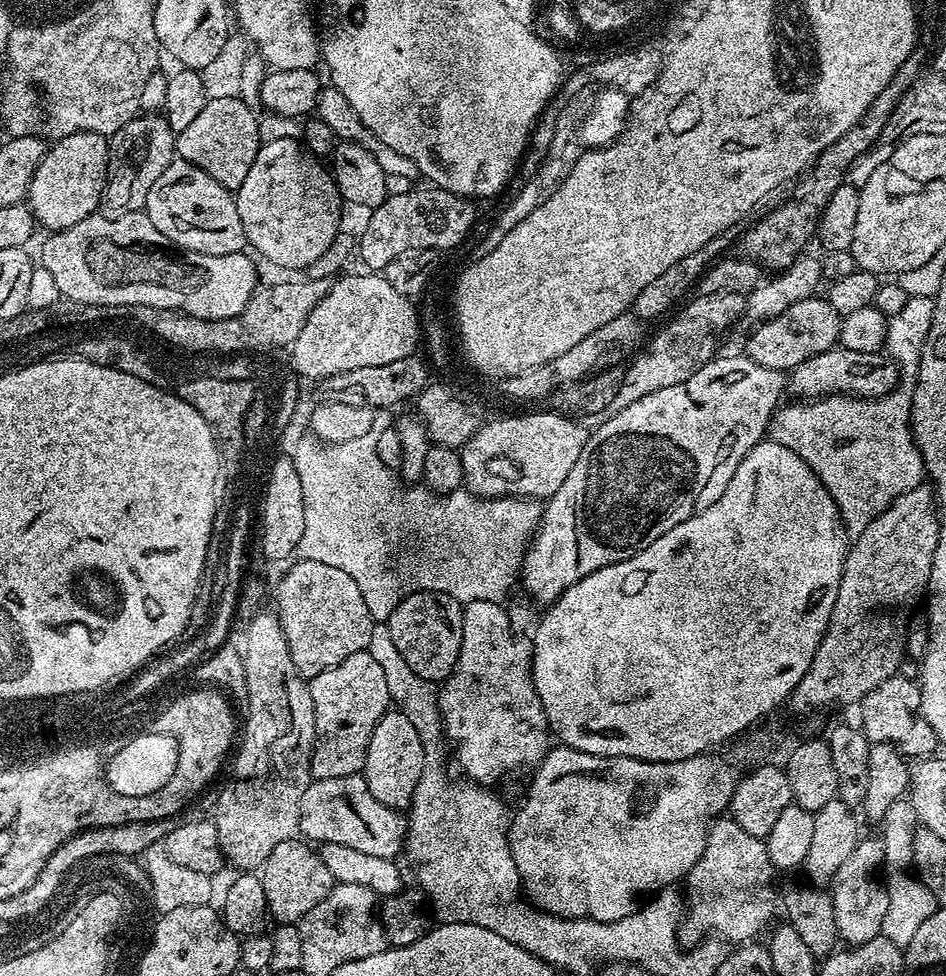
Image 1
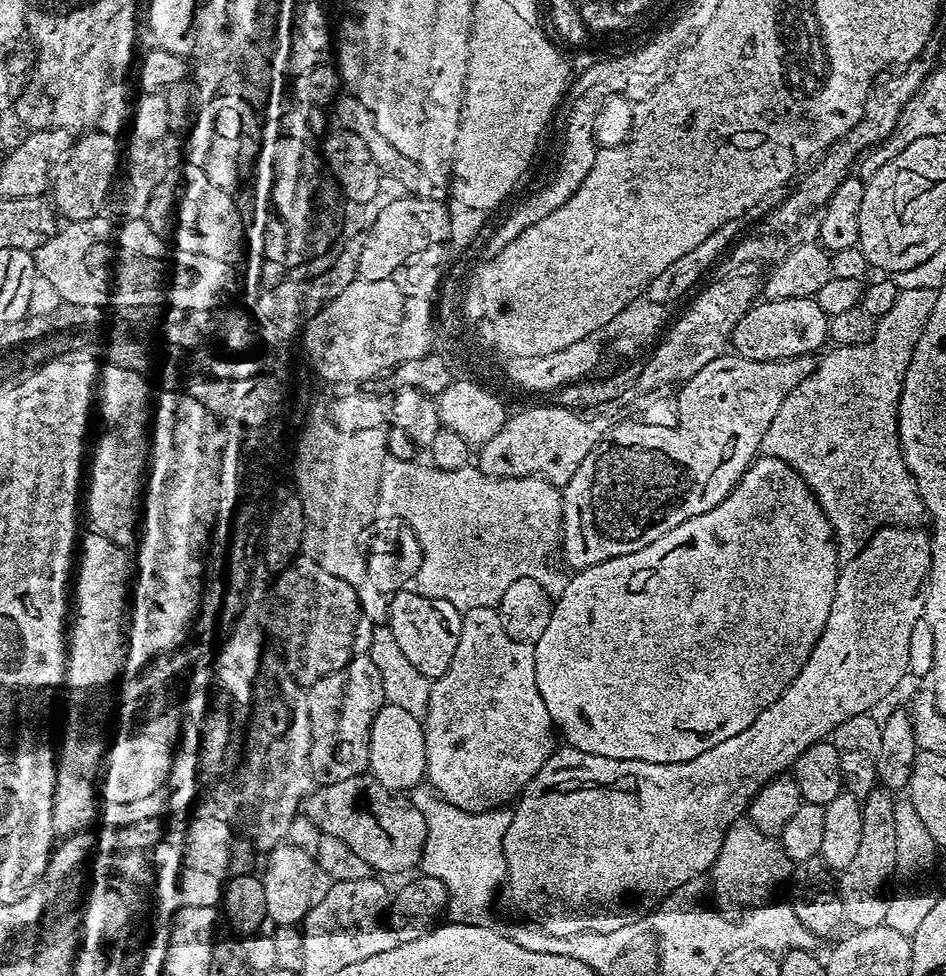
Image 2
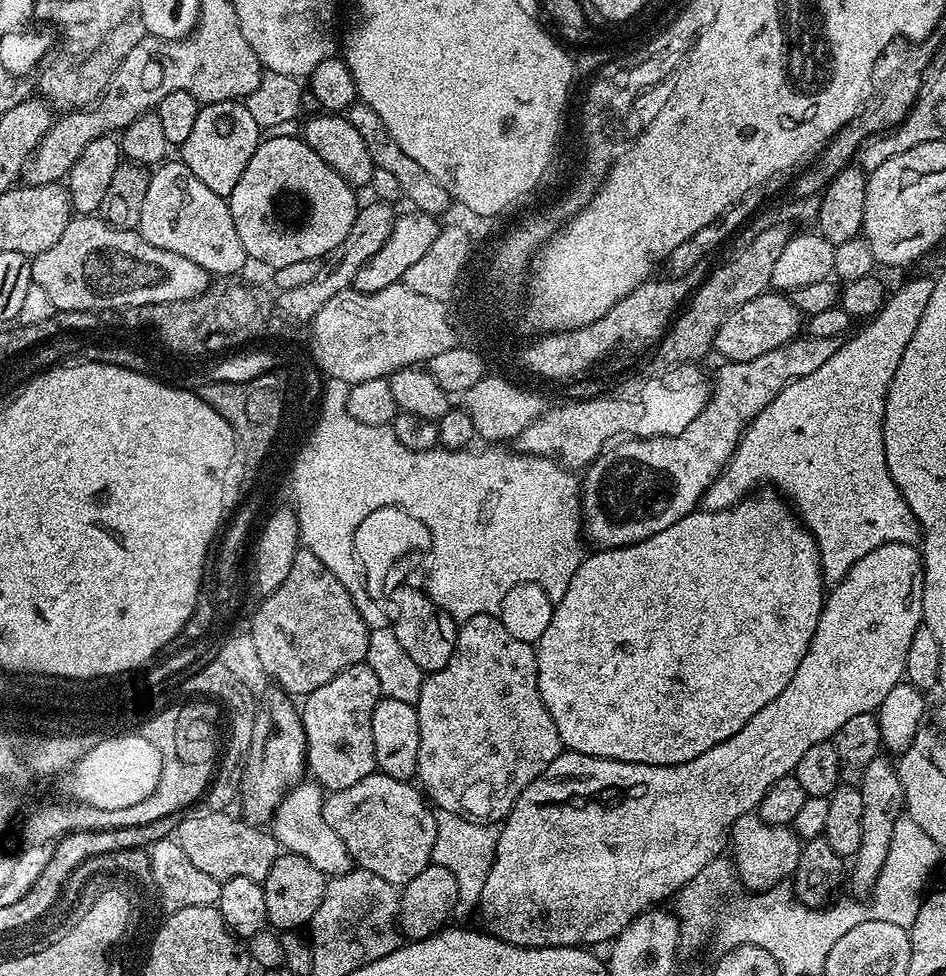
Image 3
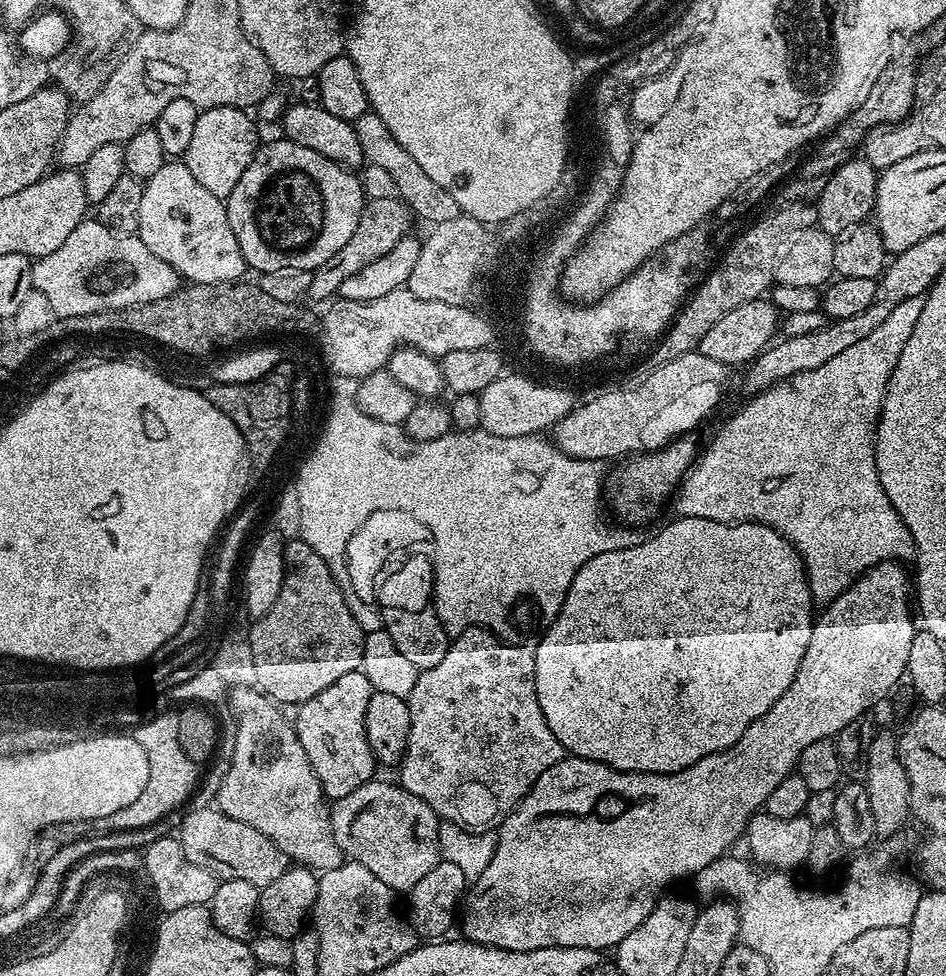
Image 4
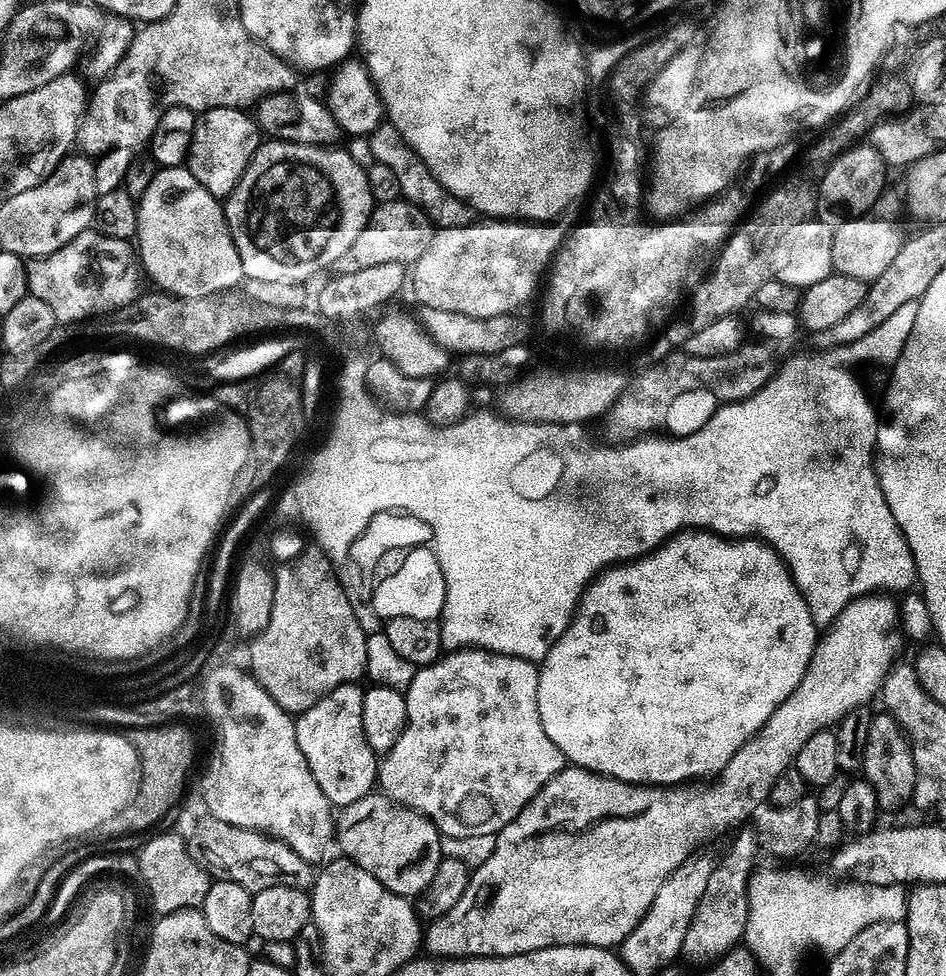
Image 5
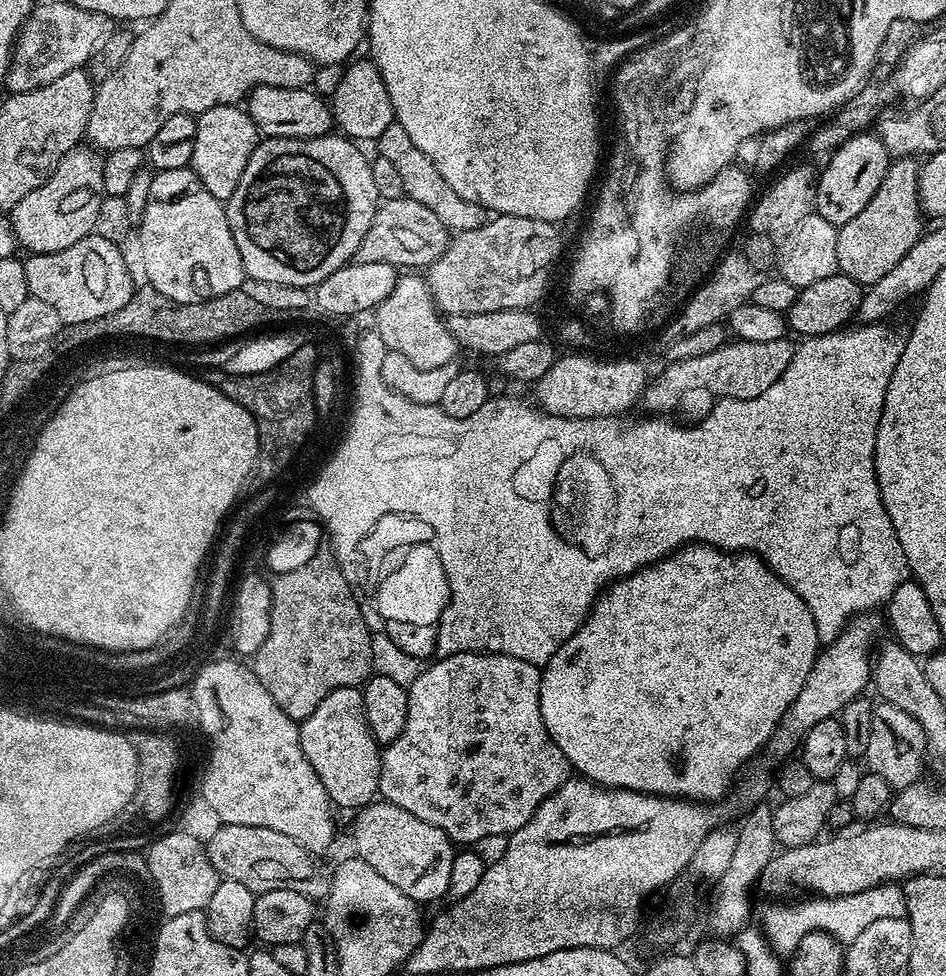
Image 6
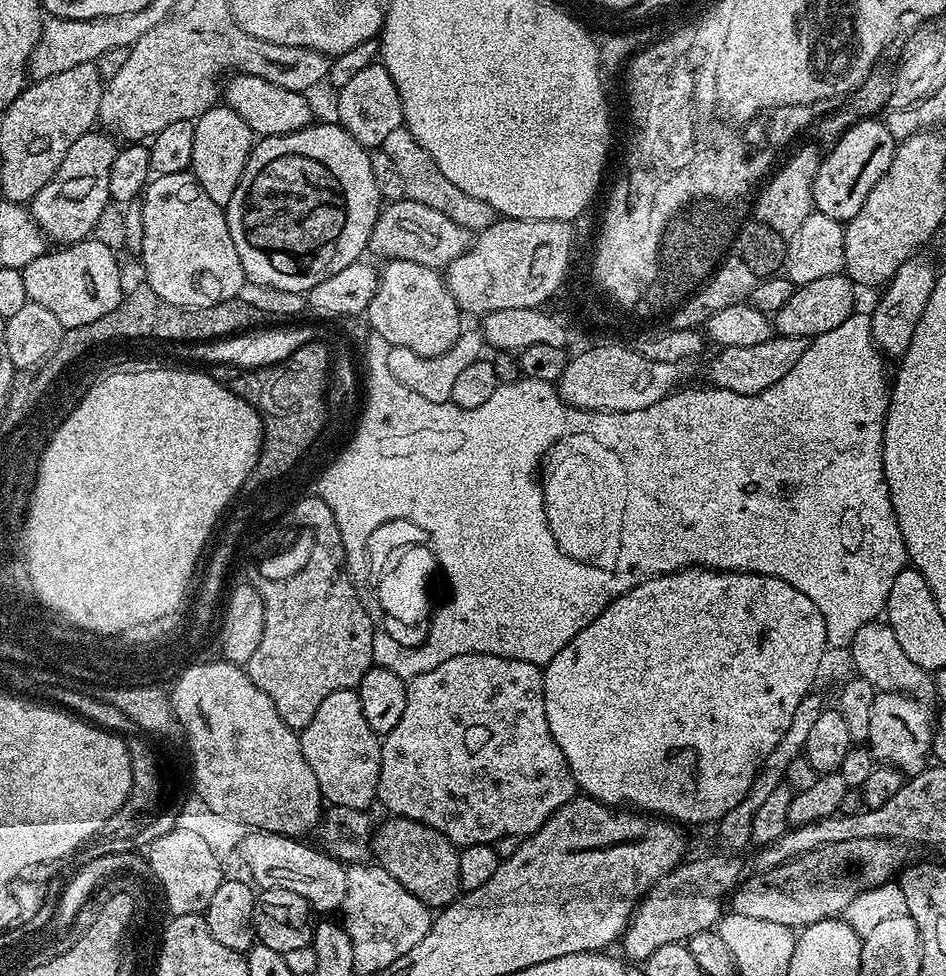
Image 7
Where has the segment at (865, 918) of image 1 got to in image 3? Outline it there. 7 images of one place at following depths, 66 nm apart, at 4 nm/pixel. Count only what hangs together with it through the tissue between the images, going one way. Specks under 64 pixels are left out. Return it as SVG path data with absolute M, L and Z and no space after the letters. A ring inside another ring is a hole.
M884 754L875 756L870 762L870 766L866 766L866 774L860 779L858 787L862 794L860 845L850 864L850 880L852 876L853 886L866 890L875 883L880 874L886 860L886 854L890 850L890 838L894 834L894 822L905 811L904 788L900 785L896 764Z

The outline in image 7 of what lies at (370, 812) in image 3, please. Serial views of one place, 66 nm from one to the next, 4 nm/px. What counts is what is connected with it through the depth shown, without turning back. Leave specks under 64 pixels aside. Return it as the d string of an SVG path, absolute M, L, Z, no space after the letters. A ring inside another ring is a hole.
M388 818L384 825L374 832L371 851L375 863L394 878L397 884L406 886L422 903L432 910L443 910L461 895L458 874L458 848L438 830L417 821Z

